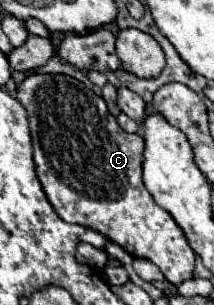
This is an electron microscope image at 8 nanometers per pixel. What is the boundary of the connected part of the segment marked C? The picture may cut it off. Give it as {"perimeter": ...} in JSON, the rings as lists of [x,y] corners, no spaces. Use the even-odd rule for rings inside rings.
{"perimeter":[[[42,73],[28,75],[18,85],[16,99],[28,111],[36,173],[56,213],[68,223],[78,223],[106,235],[110,241],[124,247],[130,255],[152,261],[154,265],[160,267],[162,275],[174,285],[192,279],[196,263],[194,249],[188,245],[186,235],[172,219],[172,215],[164,211],[160,205],[156,205],[156,201],[144,187],[142,181],[144,139],[138,133],[132,135],[126,133],[116,123],[116,119],[108,115],[104,99],[70,75],[42,75]]]}

